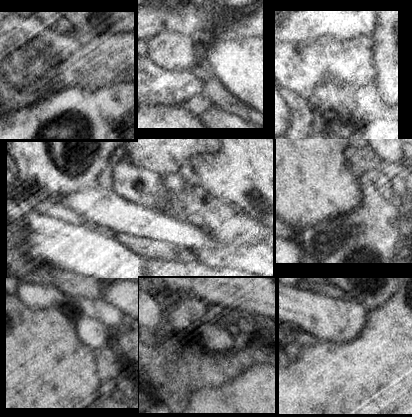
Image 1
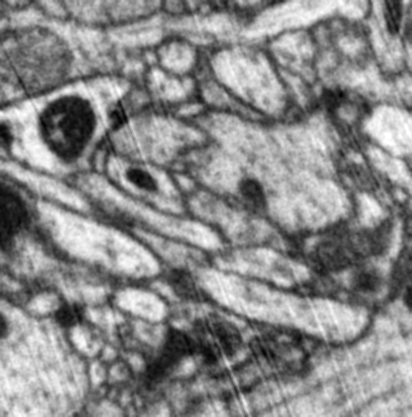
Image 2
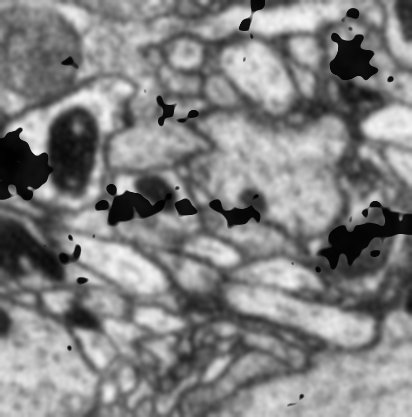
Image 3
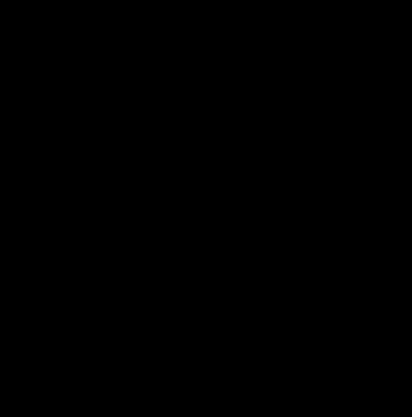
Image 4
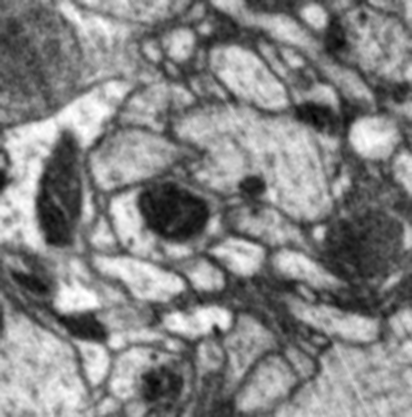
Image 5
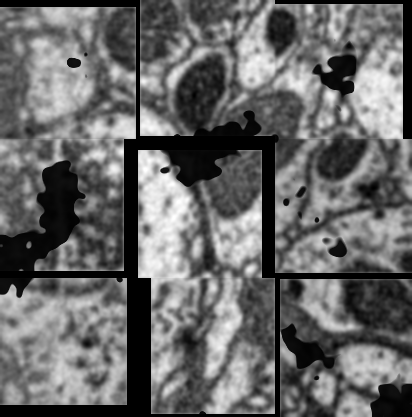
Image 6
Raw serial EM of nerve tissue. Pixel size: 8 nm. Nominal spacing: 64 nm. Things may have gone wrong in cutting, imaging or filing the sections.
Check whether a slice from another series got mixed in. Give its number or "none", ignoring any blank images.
6

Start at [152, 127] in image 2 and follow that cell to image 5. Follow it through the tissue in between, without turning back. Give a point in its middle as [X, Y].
[130, 157]

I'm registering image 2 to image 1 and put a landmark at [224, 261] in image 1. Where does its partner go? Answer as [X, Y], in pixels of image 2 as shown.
[222, 261]

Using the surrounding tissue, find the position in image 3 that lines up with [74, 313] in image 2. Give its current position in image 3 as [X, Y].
[79, 317]

